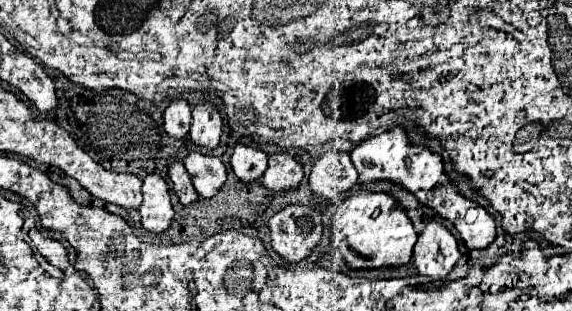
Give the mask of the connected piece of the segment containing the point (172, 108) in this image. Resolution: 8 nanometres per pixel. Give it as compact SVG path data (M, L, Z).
M171 100L163 114L165 132L173 138L185 138L191 126L191 106L187 100Z

